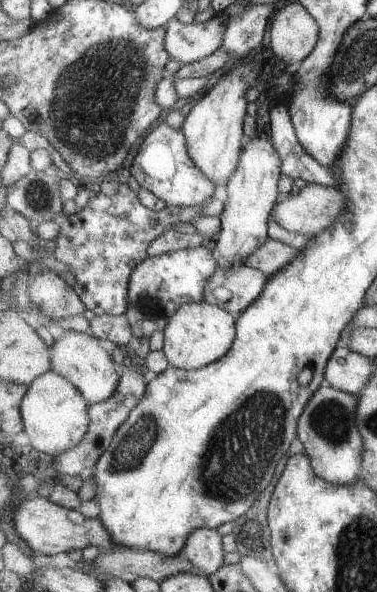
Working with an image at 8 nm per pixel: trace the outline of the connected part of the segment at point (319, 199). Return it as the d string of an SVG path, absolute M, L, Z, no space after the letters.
M309 183L304 188L299 189L295 195L281 196L272 211L272 217L279 226L287 231L312 238L327 229L347 208L347 196L339 188L334 185L324 186L323 184Z

